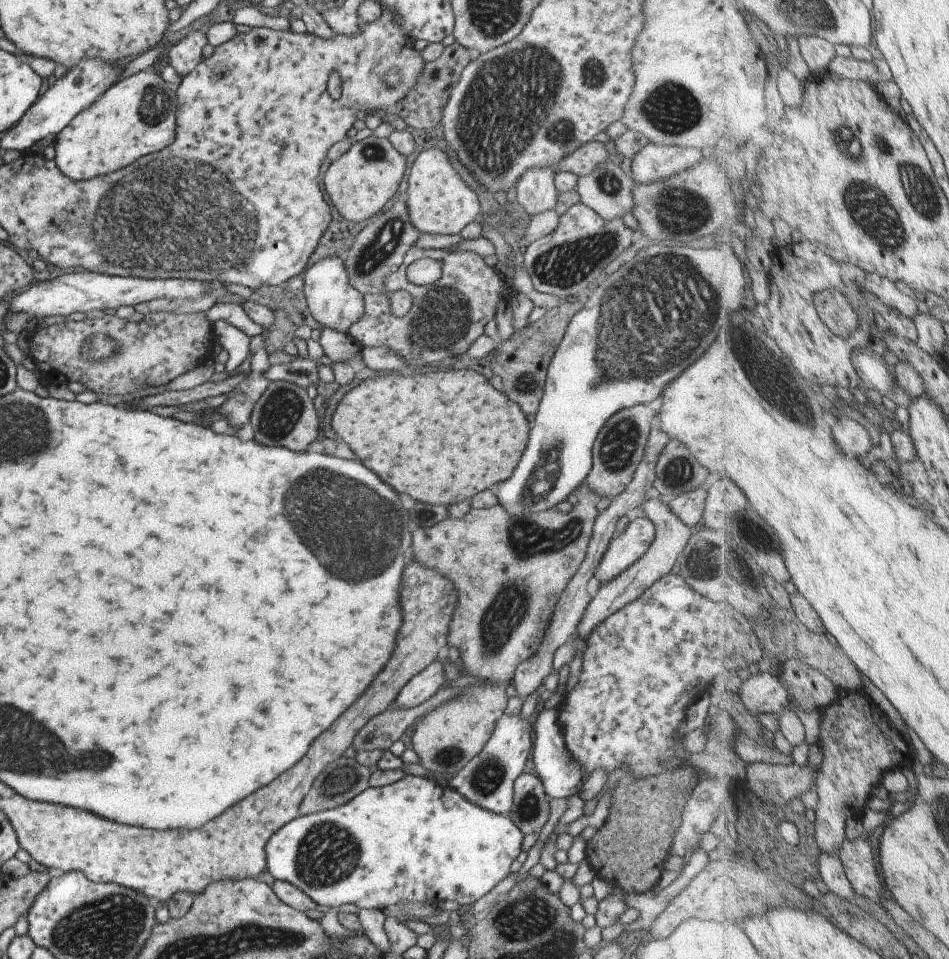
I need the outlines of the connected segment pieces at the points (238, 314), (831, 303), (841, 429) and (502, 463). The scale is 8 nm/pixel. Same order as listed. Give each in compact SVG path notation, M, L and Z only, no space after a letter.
M237 303L215 304L206 312L202 312L202 314L209 323L213 324L214 321L224 320L249 338L260 335L263 330L245 315L242 306Z
M828 289L816 293L814 303L824 326L829 327L833 334L845 336L845 328L848 331L860 330L860 315L856 311L855 303L841 292L837 289Z
M841 418L835 423L834 437L845 452L867 456L871 450L875 450L869 430L849 418Z
M459 366L457 370L447 370L447 372L431 372L431 374L413 374L413 376L403 376L403 374L387 374L377 373L363 382L359 382L349 392L345 392L341 396L341 400L337 403L335 410L331 416L331 429L335 438L343 440L351 452L355 456L359 456L359 460L363 462L363 466L367 466L371 472L375 472L379 476L379 480L383 480L385 484L389 484L395 492L405 492L409 494L413 500L419 502L427 502L431 506L441 505L449 506L471 498L473 494L491 488L497 482L507 480L507 476L511 476L515 464L519 462L519 456L525 450L527 444L527 418L523 416L523 412L519 410L519 406L513 400L507 400L503 393L497 392L495 388L491 388L487 384L487 380L481 374L473 372L473 370L463 369Z

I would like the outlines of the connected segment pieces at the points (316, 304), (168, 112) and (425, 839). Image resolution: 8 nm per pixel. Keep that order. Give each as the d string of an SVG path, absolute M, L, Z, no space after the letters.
M331 254L307 266L302 276L305 296L301 302L323 329L347 334L348 329L363 315L364 303L363 296L349 285L342 262L343 256L335 257Z
M149 69L118 80L53 137L58 172L69 180L88 180L162 150L175 139L175 108L175 84L164 82Z
M404 773L403 778L397 782L381 788L365 788L363 792L351 798L346 804L337 808L326 809L320 812L310 813L293 818L285 826L281 826L265 844L265 870L272 876L273 880L287 881L296 886L303 894L306 894L315 904L337 908L343 904L355 904L359 909L379 909L391 904L421 901L436 907L444 900L455 900L457 904L473 904L483 894L489 892L497 882L503 880L509 873L509 866L515 857L521 852L522 834L517 826L505 815L488 812L471 804L457 794L453 788L439 786L429 779L411 776Z

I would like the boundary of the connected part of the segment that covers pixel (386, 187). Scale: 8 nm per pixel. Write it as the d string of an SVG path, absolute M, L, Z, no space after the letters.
M365 138L355 142L342 156L334 159L325 170L323 190L341 218L363 222L378 214L395 194L405 174L405 157L393 149L387 139Z

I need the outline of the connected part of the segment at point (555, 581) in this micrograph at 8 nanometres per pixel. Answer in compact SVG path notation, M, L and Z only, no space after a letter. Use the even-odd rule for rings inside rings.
M581 482L575 494L577 502L571 505L568 512L555 509L536 512L532 509L528 516L519 517L509 514L503 506L497 504L488 510L472 508L462 518L447 517L433 526L417 527L411 534L413 560L425 568L441 572L441 576L451 580L457 592L457 608L449 622L446 644L460 653L457 664L462 667L463 673L481 680L481 684L465 687L459 696L453 696L417 720L411 734L411 748L419 758L419 765L427 771L452 776L481 752L497 718L506 708L508 698L505 695L505 684L512 681L516 665L525 663L538 651L561 592L585 560L593 534L593 522L599 514L596 508L599 496L593 494L587 482Z

